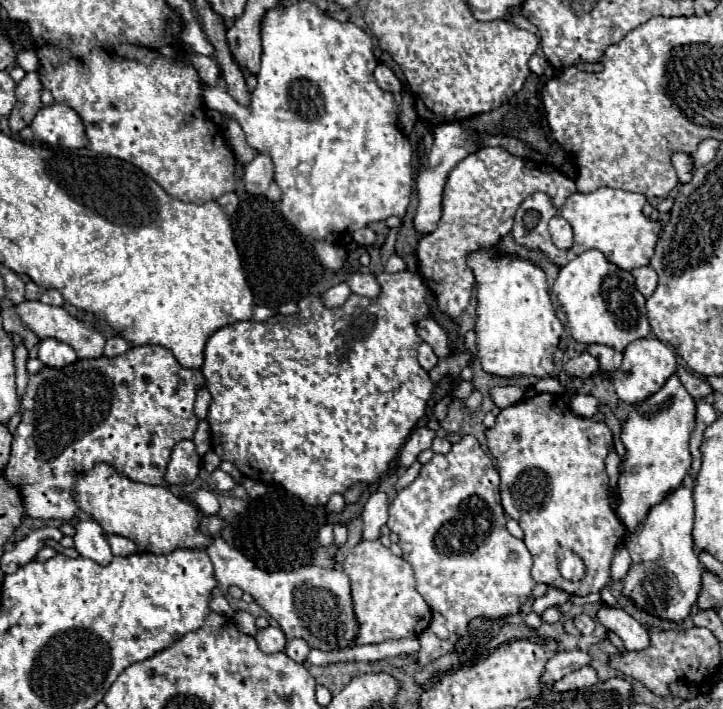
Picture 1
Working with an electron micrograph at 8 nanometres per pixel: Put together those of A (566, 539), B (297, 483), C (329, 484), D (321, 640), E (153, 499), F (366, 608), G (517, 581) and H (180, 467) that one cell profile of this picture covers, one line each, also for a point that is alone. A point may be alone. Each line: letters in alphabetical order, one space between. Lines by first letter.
A
B C
D
E
F
G
H

